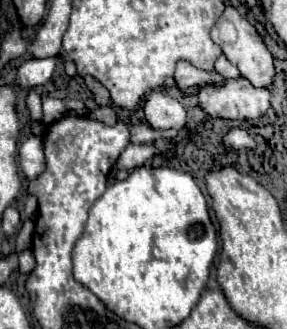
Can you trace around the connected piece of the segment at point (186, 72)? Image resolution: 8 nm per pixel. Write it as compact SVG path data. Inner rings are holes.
M180 61L180 65L176 67L176 75L174 75L178 87L206 87L206 85L224 85L224 77L216 71L202 71L196 69L192 65L188 65L186 61Z

